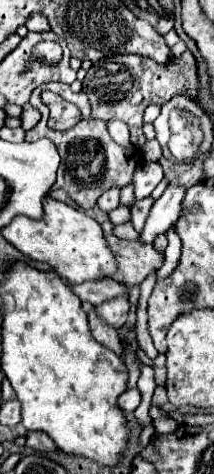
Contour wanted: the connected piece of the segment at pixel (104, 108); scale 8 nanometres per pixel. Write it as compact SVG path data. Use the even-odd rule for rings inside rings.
M189 49L167 63L153 63L153 59L141 55L113 55L109 59L97 61L87 71L83 79L83 93L87 93L89 97L93 117L125 121L131 131L131 143L135 147L141 147L145 143L141 127L143 111L147 109L147 105L165 105L167 99L173 99L173 95L181 95L181 91L185 91L185 95L189 95L197 103L197 81L197 61L189 53Z

